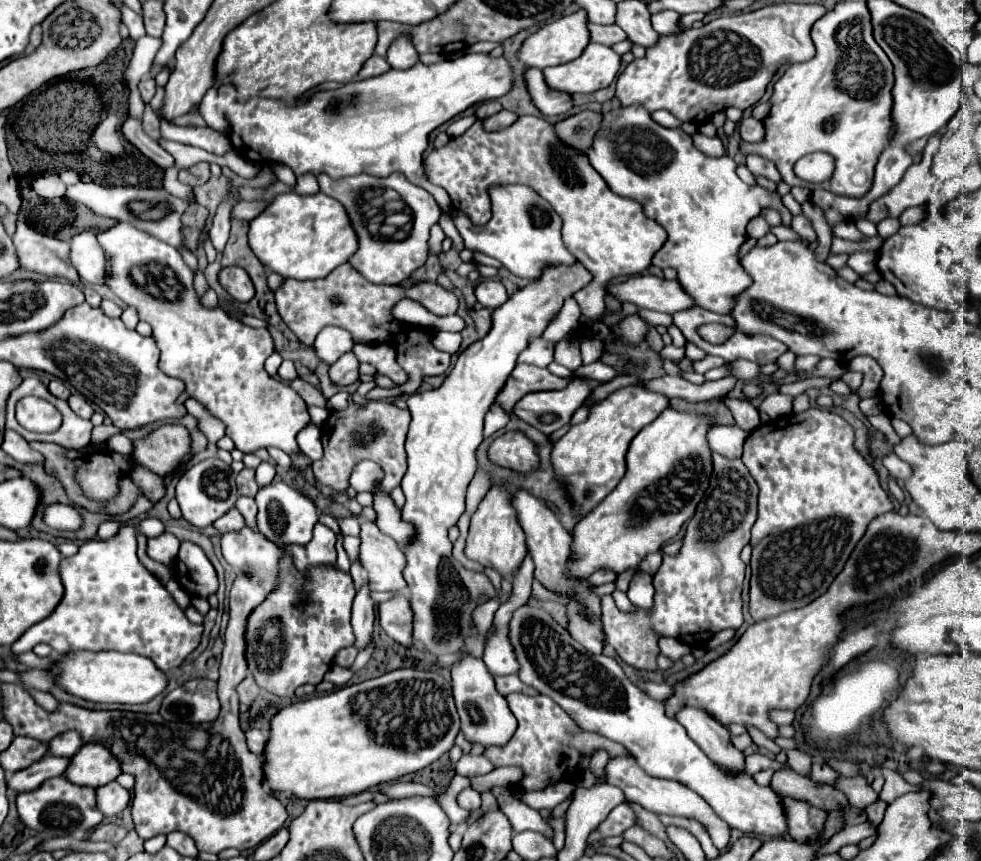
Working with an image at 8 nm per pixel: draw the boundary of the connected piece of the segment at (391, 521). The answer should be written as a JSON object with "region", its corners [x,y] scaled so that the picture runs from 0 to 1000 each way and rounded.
{"region":[[[387,564],[381,567],[381,592],[385,595],[383,609],[385,609],[385,613],[391,620],[400,623],[408,632],[414,632],[414,627],[418,627],[420,620],[422,620],[422,611],[420,609],[414,609],[410,604],[408,592],[402,588],[400,578],[396,574],[391,574],[391,571],[387,571],[385,567]]]}

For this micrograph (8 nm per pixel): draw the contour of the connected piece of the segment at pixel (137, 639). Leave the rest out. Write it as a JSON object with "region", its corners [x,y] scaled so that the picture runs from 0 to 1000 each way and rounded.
{"region":[[[126,611],[112,627],[90,627],[82,634],[80,643],[73,648],[63,648],[61,669],[65,676],[65,695],[57,704],[55,713],[47,720],[29,729],[14,748],[12,757],[22,760],[33,755],[37,748],[47,746],[55,753],[57,760],[69,760],[77,755],[120,755],[120,757],[137,757],[153,764],[161,778],[171,783],[181,776],[190,762],[204,748],[204,739],[208,727],[196,725],[188,708],[179,702],[179,697],[171,690],[171,685],[161,676],[161,671],[145,657],[139,646],[139,616],[135,611]]]}

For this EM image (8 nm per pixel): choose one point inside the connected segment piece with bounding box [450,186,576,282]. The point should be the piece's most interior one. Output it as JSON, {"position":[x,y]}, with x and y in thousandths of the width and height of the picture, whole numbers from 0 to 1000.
{"position":[534,272]}

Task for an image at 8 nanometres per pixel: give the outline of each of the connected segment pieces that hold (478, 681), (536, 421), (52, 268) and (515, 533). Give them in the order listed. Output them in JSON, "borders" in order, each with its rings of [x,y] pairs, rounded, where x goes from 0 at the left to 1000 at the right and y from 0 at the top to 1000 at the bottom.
{"borders":[[[[473,762],[471,769],[463,771],[461,776],[461,797],[463,797],[465,822],[471,836],[473,857],[479,864],[489,864],[493,869],[514,866],[526,848],[526,834],[520,827],[516,811],[512,811],[512,806],[506,801],[504,787],[499,785],[493,769],[481,762]]],[[[585,439],[573,453],[540,455],[530,462],[524,472],[524,481],[536,492],[548,497],[557,506],[581,490],[583,481],[593,472],[593,467],[603,458],[614,444],[603,439]]],[[[27,230],[22,232],[22,242],[18,246],[14,286],[20,300],[22,311],[41,316],[47,321],[63,321],[72,328],[80,325],[80,316],[71,307],[71,286],[69,281],[55,279],[51,274],[43,274],[39,267],[31,265],[27,258]]],[[[502,564],[491,578],[487,592],[481,597],[479,618],[475,627],[475,646],[491,657],[504,657],[514,671],[528,664],[528,655],[536,646],[534,616],[526,602],[526,592],[520,585],[520,574],[514,564]]]]}

